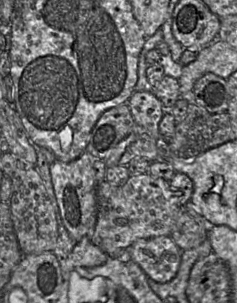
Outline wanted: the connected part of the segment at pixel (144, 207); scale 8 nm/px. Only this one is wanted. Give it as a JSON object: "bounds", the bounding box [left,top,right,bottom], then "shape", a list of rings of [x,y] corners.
{"bounds":[89,173,181,255],"shape":[[[130,173],[123,184],[114,184],[104,178],[97,182],[96,225],[89,240],[110,255],[117,249],[129,248],[141,238],[170,236],[181,210],[181,205],[171,190],[169,181],[153,177],[149,173]]]}

